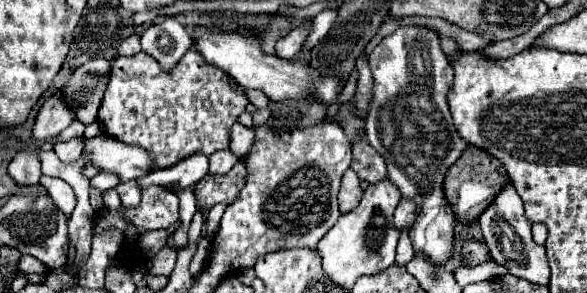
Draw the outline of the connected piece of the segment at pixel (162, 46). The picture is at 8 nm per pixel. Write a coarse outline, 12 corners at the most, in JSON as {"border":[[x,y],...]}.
{"border":[[174,17],[148,27],[142,51],[164,71],[190,47],[188,31]]}

